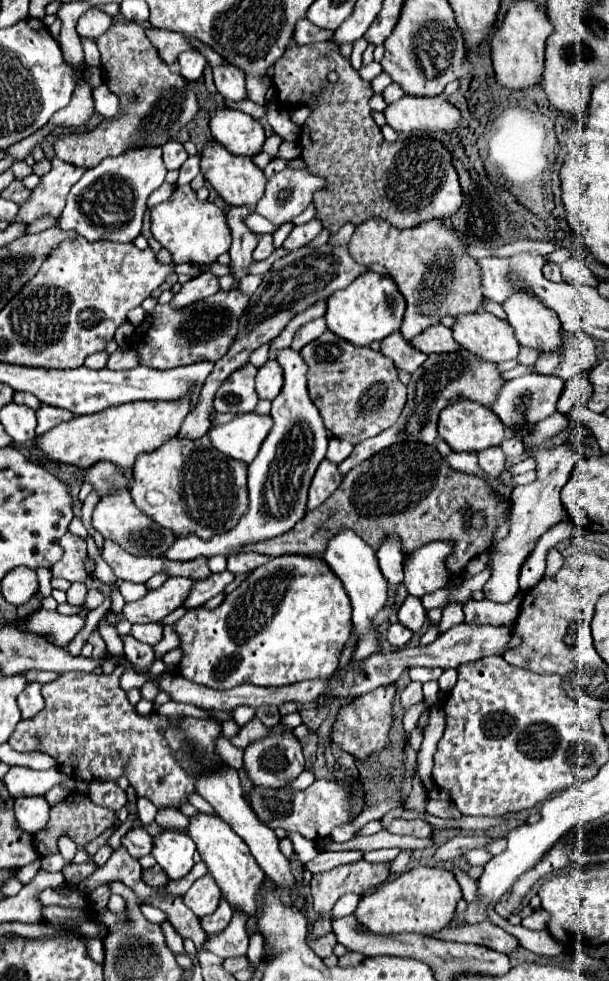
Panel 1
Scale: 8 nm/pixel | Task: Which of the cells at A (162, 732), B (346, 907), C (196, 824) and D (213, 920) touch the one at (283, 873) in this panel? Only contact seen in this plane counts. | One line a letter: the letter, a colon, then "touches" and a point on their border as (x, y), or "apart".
A: touches (205, 774)
B: apart
C: touches (245, 843)
D: apart

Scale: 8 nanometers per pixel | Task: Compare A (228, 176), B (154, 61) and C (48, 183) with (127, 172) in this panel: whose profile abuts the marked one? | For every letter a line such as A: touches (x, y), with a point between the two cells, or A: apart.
A: apart
B: touches (123, 152)
C: touches (69, 192)

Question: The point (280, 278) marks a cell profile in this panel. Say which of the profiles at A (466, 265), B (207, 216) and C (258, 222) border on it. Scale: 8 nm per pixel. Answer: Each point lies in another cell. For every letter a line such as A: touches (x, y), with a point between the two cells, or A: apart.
A: touches (354, 259)
B: apart
C: apart

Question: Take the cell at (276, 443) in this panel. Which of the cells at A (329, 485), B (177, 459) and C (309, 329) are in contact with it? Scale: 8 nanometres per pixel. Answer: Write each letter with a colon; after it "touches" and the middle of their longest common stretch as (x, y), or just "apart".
A: touches (310, 484)
B: touches (238, 519)
C: touches (294, 350)

